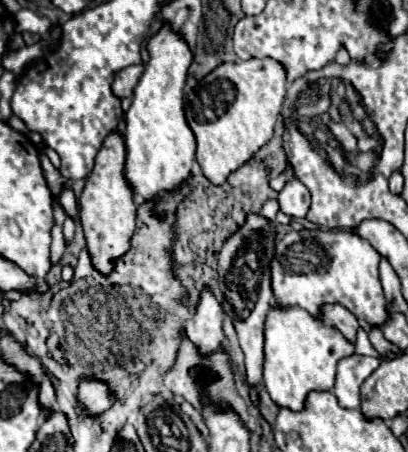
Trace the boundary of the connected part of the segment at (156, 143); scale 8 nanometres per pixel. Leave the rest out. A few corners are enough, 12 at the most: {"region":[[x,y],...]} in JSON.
{"region":[[165,24],[125,114],[125,178],[151,202],[195,160],[193,54]]}

